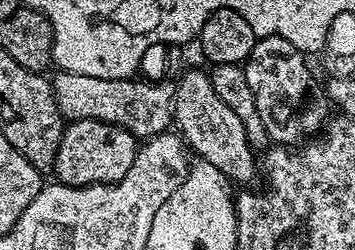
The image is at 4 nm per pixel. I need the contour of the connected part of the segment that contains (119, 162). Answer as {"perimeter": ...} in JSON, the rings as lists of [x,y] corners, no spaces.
{"perimeter":[[[71,120],[62,129],[52,172],[53,175],[58,175],[55,176],[57,183],[70,184],[74,188],[85,188],[91,184],[115,184],[120,182],[120,178],[124,178],[124,174],[128,174],[128,170],[132,170],[132,162],[136,158],[139,147],[139,137],[115,124],[99,120]]]}

